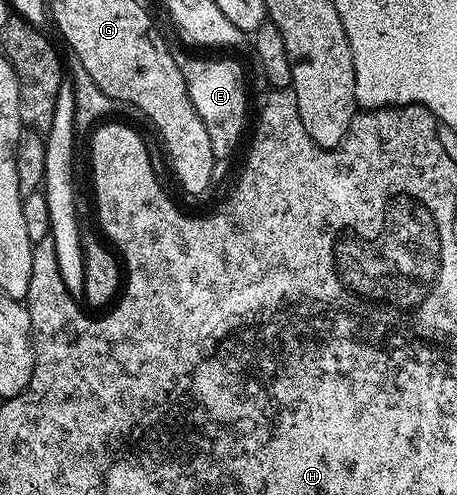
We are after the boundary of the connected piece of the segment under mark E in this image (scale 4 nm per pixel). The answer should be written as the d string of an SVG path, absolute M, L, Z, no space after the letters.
M178 46L172 47L174 61L186 80L186 90L198 116L205 123L216 161L232 156L247 124L247 94L242 66L229 58L191 56Z

